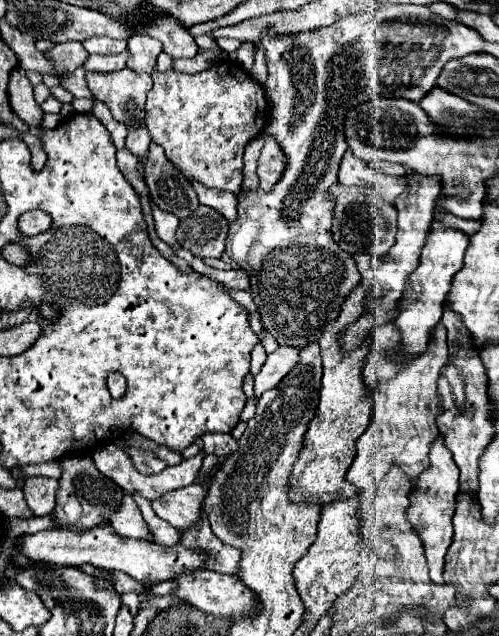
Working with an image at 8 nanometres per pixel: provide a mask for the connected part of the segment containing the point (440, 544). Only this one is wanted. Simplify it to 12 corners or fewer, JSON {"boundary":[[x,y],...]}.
{"boundary":[[444,438],[410,494],[432,582],[444,584],[460,470]]}

